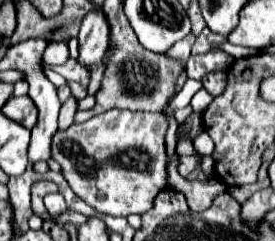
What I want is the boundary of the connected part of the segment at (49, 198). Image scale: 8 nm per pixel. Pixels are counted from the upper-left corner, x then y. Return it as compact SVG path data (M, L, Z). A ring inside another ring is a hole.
M61 193L45 195L45 207L47 207L47 211L49 211L51 215L57 215L57 213L61 213L61 211L65 211L65 209L67 209L65 199L63 199L63 195L61 195Z

